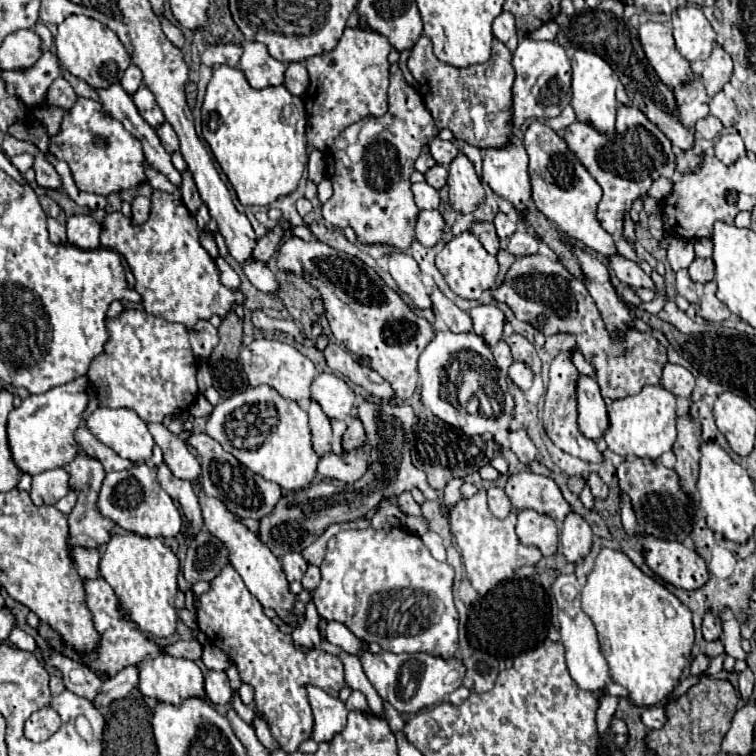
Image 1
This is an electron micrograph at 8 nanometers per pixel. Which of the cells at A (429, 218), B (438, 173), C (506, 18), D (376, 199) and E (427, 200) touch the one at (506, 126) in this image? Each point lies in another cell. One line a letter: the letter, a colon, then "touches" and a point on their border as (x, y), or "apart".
A: apart
B: apart
C: touches (503, 44)
D: touches (427, 108)
E: apart

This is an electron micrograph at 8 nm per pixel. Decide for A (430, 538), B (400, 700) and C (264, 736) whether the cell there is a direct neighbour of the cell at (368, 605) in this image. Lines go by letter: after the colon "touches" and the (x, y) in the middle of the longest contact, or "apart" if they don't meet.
A: touches (430, 551)
B: touches (418, 652)
C: apart

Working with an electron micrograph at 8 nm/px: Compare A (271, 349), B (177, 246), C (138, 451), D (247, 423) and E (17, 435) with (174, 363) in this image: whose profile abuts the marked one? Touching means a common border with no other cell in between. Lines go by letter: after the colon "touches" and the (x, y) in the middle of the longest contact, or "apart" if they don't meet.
A: apart
B: touches (166, 319)
C: touches (126, 408)
D: apart
E: touches (92, 382)

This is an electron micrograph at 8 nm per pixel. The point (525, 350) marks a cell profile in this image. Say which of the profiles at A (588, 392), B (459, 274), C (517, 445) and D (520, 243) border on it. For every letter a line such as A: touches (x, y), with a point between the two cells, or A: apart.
A: apart
B: apart
C: apart
D: apart

